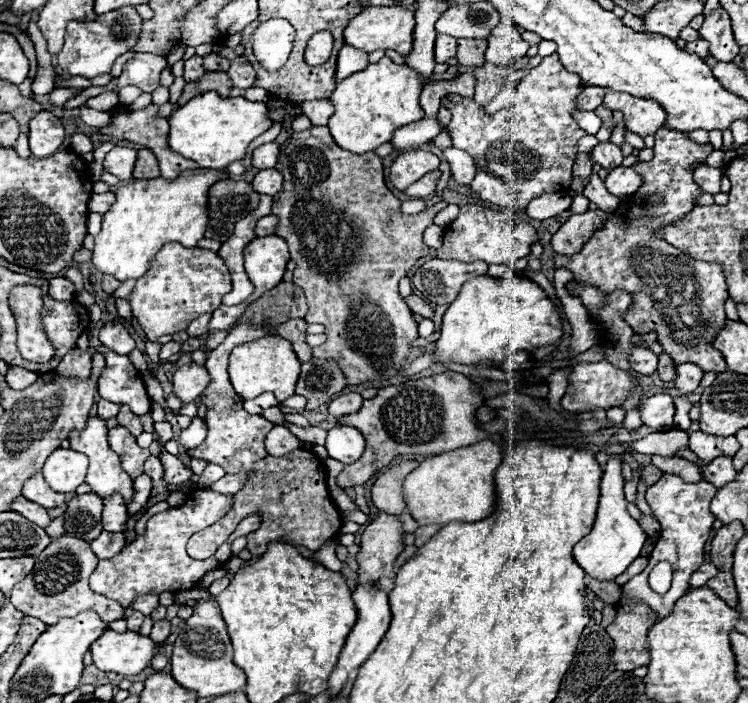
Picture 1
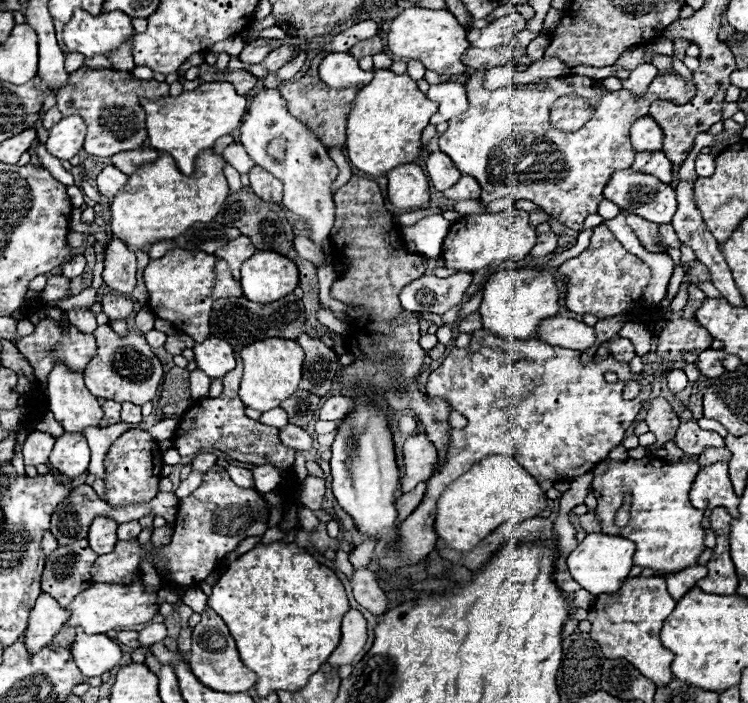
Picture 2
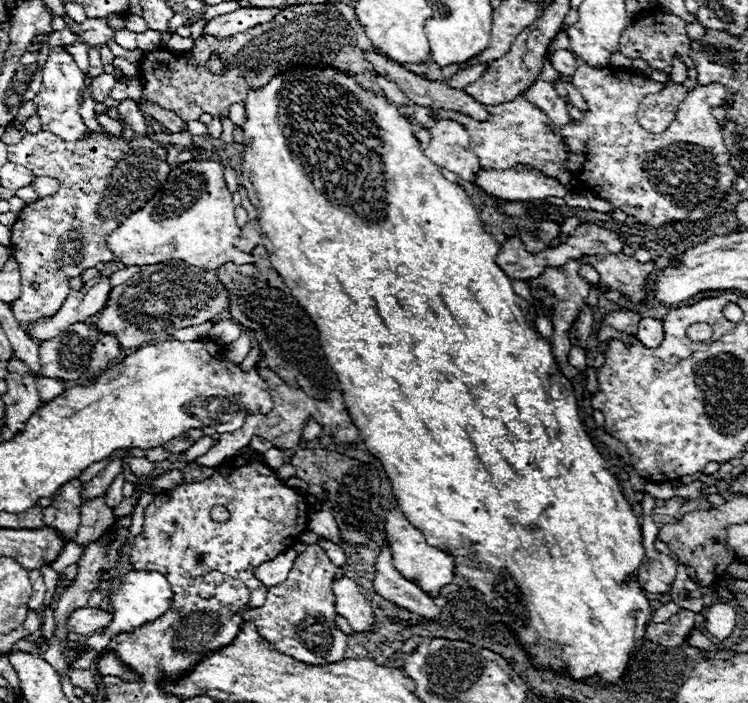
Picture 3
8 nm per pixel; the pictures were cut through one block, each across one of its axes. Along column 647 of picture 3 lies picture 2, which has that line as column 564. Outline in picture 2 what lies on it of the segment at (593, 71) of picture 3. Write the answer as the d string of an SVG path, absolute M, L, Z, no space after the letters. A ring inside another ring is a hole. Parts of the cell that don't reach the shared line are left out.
M474 70L464 84L468 92L468 102L470 108L452 118L448 122L448 130L438 138L440 150L452 158L456 168L462 174L474 176L480 186L482 186L482 196L480 200L484 204L508 196L516 196L522 200L530 200L538 204L546 214L562 222L564 226L572 230L584 228L584 218L590 214L596 214L598 204L602 202L604 186L612 172L616 170L626 170L632 166L634 160L634 148L630 144L628 132L634 120L642 118L648 114L648 108L654 100L674 100L674 102L686 102L696 94L696 86L686 84L684 78L674 76L674 74L664 74L654 78L650 88L646 90L644 96L634 98L632 92L620 90L620 92L606 92L596 80L596 90L594 90L594 80L586 76L564 76L564 78L546 78L546 86L536 90L536 88L496 88L496 90L486 90L484 88L484 70ZM560 96L580 96L588 100L594 106L594 116L574 132L562 132L552 128L550 124L550 106L560 98Z

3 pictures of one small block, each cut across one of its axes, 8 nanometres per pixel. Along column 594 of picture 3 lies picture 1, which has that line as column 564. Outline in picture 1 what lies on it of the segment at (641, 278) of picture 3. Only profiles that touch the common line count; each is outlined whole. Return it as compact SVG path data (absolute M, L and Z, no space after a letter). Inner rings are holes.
M662 126L656 132L654 158L632 166L644 178L638 194L620 202L606 226L592 234L582 252L568 258L556 254L554 268L570 270L574 274L570 282L582 282L602 292L628 292L632 296L632 308L624 312L624 320L636 334L656 332L664 352L672 356L676 364L692 362L704 372L714 370L720 374L726 370L726 364L720 352L712 348L712 340L726 322L724 302L728 300L728 286L724 274L718 264L694 260L656 236L656 228L682 220L694 208L694 200L702 190L694 184L692 172L704 164L712 150L710 144L694 144L682 132L672 132ZM652 194L660 194L662 202L650 204L648 196Z

